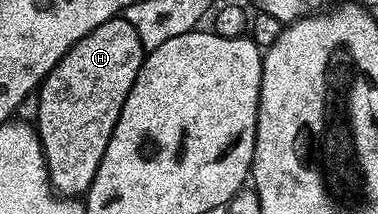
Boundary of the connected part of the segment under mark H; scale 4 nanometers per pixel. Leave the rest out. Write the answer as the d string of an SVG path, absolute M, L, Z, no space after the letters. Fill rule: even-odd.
M117 17L98 25L98 29L86 33L86 37L82 37L82 41L78 41L65 53L62 61L58 61L55 69L40 84L38 88L40 104L36 107L34 126L44 150L48 179L56 194L65 197L83 196L94 181L94 173L98 173L98 165L102 165L106 145L110 145L114 125L118 125L122 105L138 77L145 54L142 41L138 41L138 32L134 29L134 25L130 25L130 21L122 17Z

